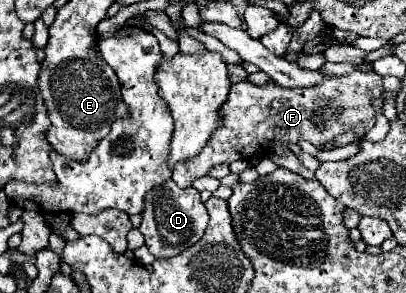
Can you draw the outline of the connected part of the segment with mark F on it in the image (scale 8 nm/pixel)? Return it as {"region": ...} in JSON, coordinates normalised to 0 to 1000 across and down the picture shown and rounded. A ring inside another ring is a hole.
{"region":[[[926,246],[823,259],[768,300],[695,300],[675,280],[655,294],[626,294],[616,280],[571,287],[562,341],[552,348],[552,369],[542,369],[547,423],[532,437],[532,457],[522,457],[522,478],[512,478],[512,505],[502,505],[483,546],[433,560],[424,614],[443,642],[463,642],[483,608],[507,601],[522,567],[611,546],[640,526],[640,505],[660,512],[685,491],[704,498],[709,485],[734,491],[734,478],[759,478],[773,498],[788,498],[823,478],[837,451],[906,451],[926,410],[911,341],[921,328],[941,328],[941,314],[941,259]]]}

